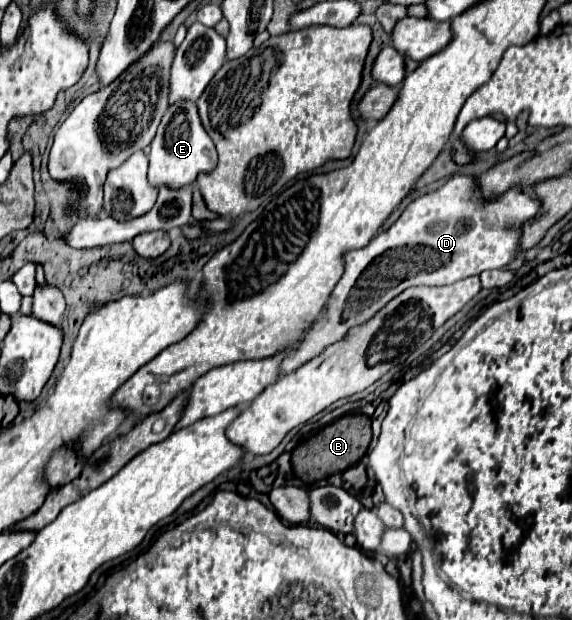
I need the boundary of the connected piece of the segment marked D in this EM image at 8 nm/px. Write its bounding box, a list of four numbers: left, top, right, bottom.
[279,176,539,376]

